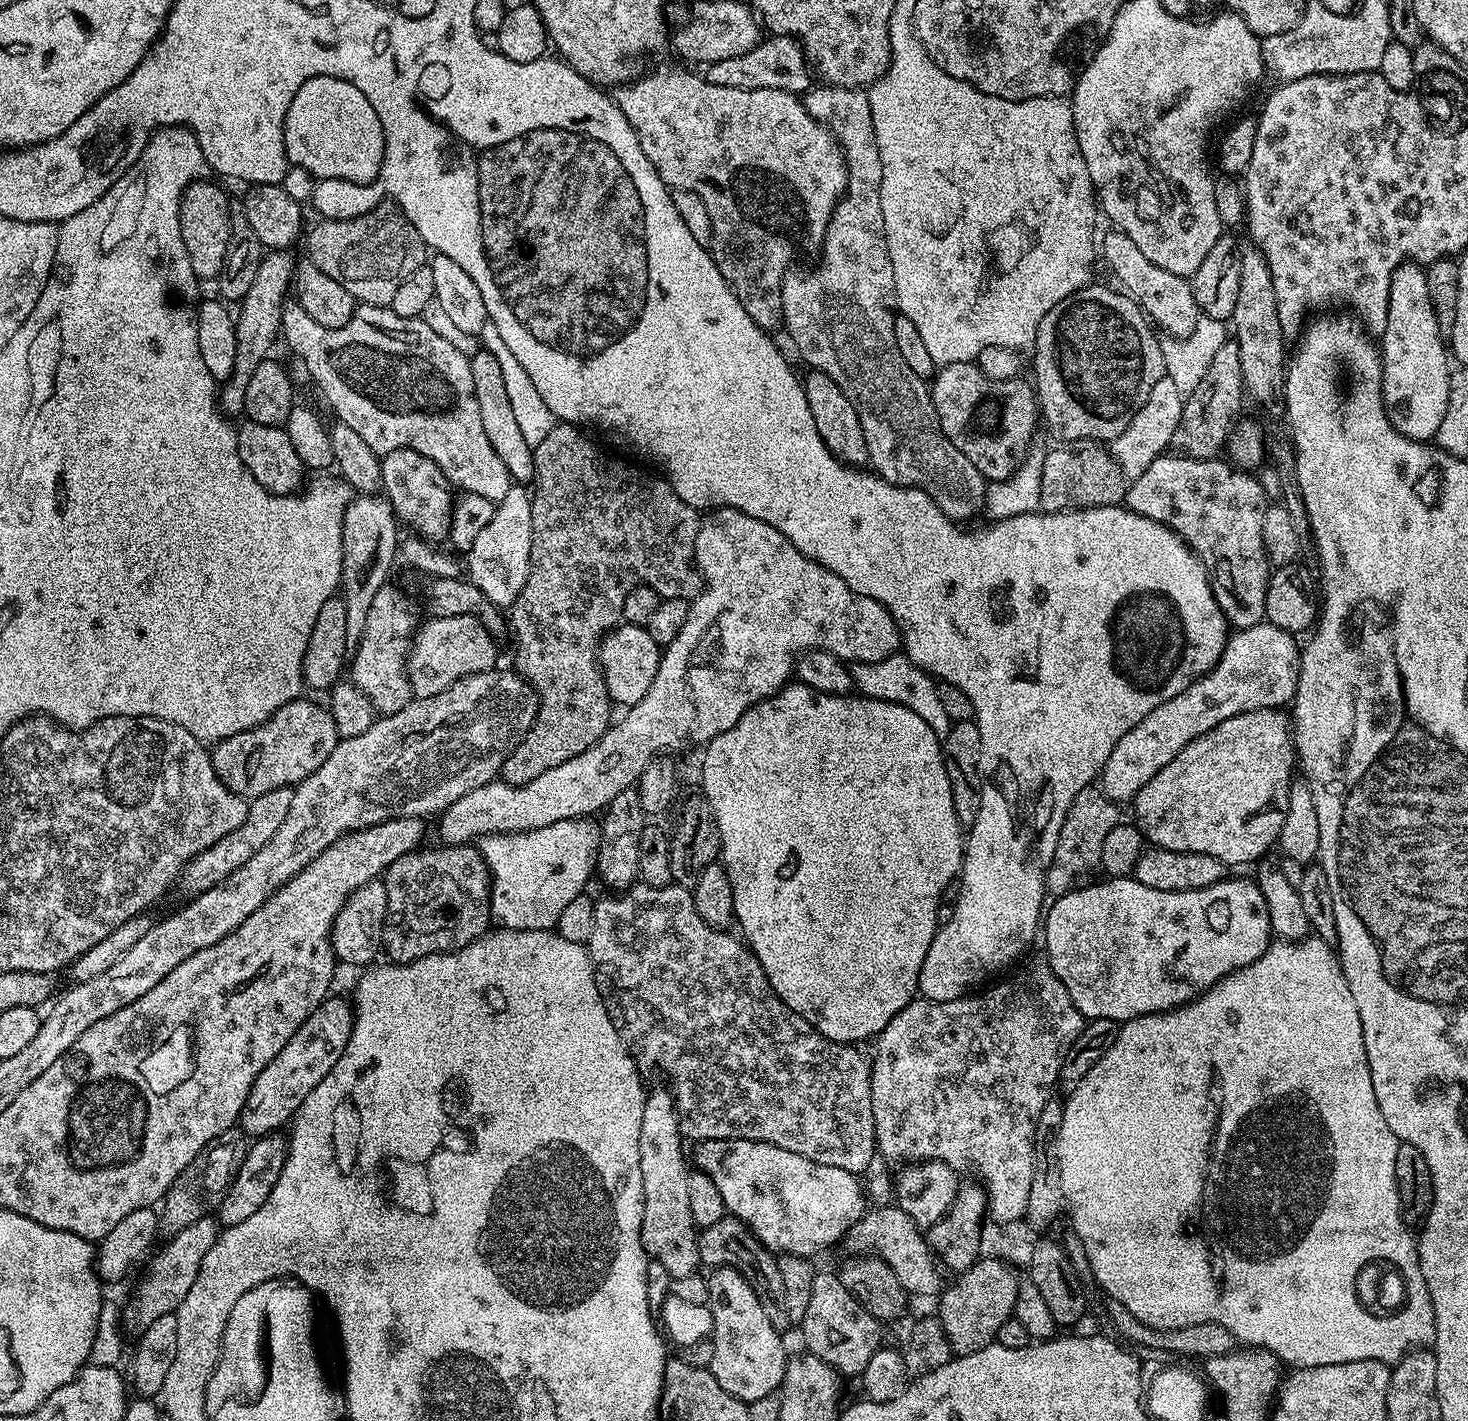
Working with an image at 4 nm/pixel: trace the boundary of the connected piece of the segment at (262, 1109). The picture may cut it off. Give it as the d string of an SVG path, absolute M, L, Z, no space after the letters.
M336 994L329 995L327 1000L320 1003L314 1014L294 1030L294 1038L278 1050L274 1062L254 1078L254 1086L250 1086L250 1094L240 1111L239 1127L249 1137L259 1138L280 1130L287 1125L296 1111L306 1102L306 1094L334 1070L334 1062L342 1058L342 1050L350 1040L354 1008L342 997Z

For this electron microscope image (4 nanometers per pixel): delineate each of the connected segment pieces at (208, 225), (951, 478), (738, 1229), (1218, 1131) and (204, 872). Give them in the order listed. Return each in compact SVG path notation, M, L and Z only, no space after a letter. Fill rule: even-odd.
M201 178L189 184L184 195L180 198L180 229L182 242L186 242L186 254L190 254L190 266L194 270L197 281L215 281L226 262L226 246L230 246L230 222L234 211L233 205L228 205L228 196L216 184L211 184L211 179Z
M824 84L823 86L809 88L807 92L803 93L802 99L808 113L819 124L826 125L829 132L835 136L840 144L842 151L844 151L844 161L848 167L848 190L844 193L844 197L840 199L840 203L837 204L832 220L828 224L828 233L825 234L822 245L824 261L805 280L800 276L795 276L795 274L789 274L784 277L782 282L783 327L785 329L788 327L788 336L792 339L793 346L800 351L801 358L809 364L807 367L818 372L825 372L830 379L838 382L842 394L846 394L846 398L850 398L854 410L858 410L858 418L862 422L862 430L866 434L868 459L876 475L882 477L883 480L889 480L891 484L898 484L902 488L920 488L950 519L957 522L965 522L964 520L970 519L971 516L976 516L979 512L981 514L982 509L985 507L984 493L986 491L986 481L982 473L974 466L974 462L970 462L970 458L966 458L966 454L962 454L962 450L958 450L958 446L954 446L954 442L950 442L946 438L946 434L938 422L938 414L932 405L932 393L929 385L922 378L918 378L918 374L914 374L914 370L910 370L910 366L906 366L906 362L902 362L902 353L898 350L896 343L894 343L894 322L898 315L898 309L896 306L896 287L894 286L894 266L890 262L890 250L886 246L886 234L884 233L884 223L882 222L882 202L880 201L880 191L882 190L882 154L878 154L878 138L874 134L874 122L870 114L870 102L868 101L867 91L859 88L839 88L833 84Z
M725 1214L718 1222L714 1222L714 1226L703 1229L699 1233L698 1239L701 1261L708 1262L708 1259L720 1259L720 1262L725 1265L737 1268L740 1272L754 1278L759 1288L760 1301L764 1304L770 1322L782 1334L787 1333L790 1321L787 1316L785 1291L778 1266L776 1262L768 1261L770 1259L769 1253L765 1251L760 1241L753 1237L752 1231L736 1217Z
M1312 934L1302 940L1277 939L1269 943L1268 948L1250 966L1238 969L1224 976L1208 992L1203 992L1199 998L1191 1004L1183 1004L1181 1008L1174 1008L1170 1012L1152 1012L1148 1016L1139 1016L1133 1020L1123 1021L1119 1025L1119 1032L1114 1038L1112 1048L1106 1050L1098 1062L1091 1067L1090 1072L1077 1084L1074 1091L1067 1093L1064 1100L1064 1117L1062 1126L1056 1137L1055 1162L1062 1174L1062 1194L1066 1205L1066 1216L1072 1219L1071 1231L1082 1238L1082 1246L1086 1246L1088 1255L1088 1267L1090 1276L1093 1276L1106 1291L1111 1299L1120 1300L1121 1304L1128 1307L1134 1314L1146 1323L1147 1326L1172 1328L1194 1326L1195 1323L1220 1323L1230 1330L1230 1334L1244 1346L1265 1348L1268 1352L1276 1354L1276 1359L1293 1369L1311 1368L1313 1364L1337 1364L1338 1362L1360 1362L1362 1360L1377 1360L1389 1366L1405 1356L1407 1352L1423 1349L1436 1343L1436 1331L1434 1330L1434 1302L1430 1302L1430 1290L1426 1290L1426 1282L1421 1280L1420 1254L1418 1240L1413 1229L1405 1224L1400 1217L1400 1199L1394 1182L1394 1154L1398 1154L1398 1146L1401 1141L1397 1140L1394 1130L1386 1126L1386 1118L1382 1118L1382 1110L1378 1110L1378 1098L1374 1098L1374 1082L1370 1082L1370 1066L1366 1046L1362 1038L1362 1018L1358 1018L1358 1006L1354 1006L1354 994L1350 994L1350 986L1346 982L1343 970L1340 969L1340 957L1333 947L1321 940L1319 936ZM1388 1257L1396 1260L1399 1269L1404 1273L1410 1273L1414 1279L1410 1294L1408 1312L1395 1319L1381 1319L1372 1313L1361 1311L1354 1299L1354 1282L1357 1269L1370 1259Z
M295 787L279 788L270 790L270 794L262 794L257 800L251 801L246 814L246 822L242 822L238 830L230 830L226 838L214 842L214 846L199 852L184 867L183 872L180 873L178 888L185 892L185 897L191 898L200 892L210 890L210 886L218 886L218 882L234 874L238 866L250 862L250 858L254 858L254 854L258 854L258 850L262 850L262 846L266 846L266 842L270 842L274 834L278 834L278 829L282 827L282 822L290 811L295 793Z

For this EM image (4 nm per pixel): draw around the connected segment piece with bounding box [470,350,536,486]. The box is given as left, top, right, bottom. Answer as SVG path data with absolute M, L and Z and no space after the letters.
M483 350L475 352L470 358L470 374L474 377L474 398L478 398L478 415L482 418L482 430L486 438L490 438L490 446L494 446L494 454L502 458L502 466L506 466L517 485L524 486L535 481L533 445L526 442L526 437L518 426L514 409L510 407L506 381L502 379L498 358Z

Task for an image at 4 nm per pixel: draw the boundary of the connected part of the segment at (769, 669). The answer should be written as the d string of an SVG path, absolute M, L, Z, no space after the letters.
M719 507L700 521L696 539L696 566L704 578L704 589L688 605L686 626L678 638L663 649L658 674L642 702L631 705L624 720L617 719L608 733L590 750L582 750L570 762L538 774L534 782L506 784L493 782L462 794L439 817L440 836L445 845L472 844L481 836L501 832L529 832L563 820L592 818L603 813L622 790L639 781L642 770L656 756L677 754L691 744L707 745L718 734L730 730L758 701L779 692L793 679L797 657L812 649L826 651L843 662L878 662L901 651L902 641L896 620L874 598L860 596L838 574L806 558L774 526L750 518L738 508Z

